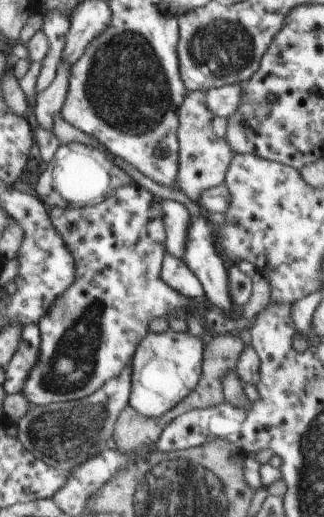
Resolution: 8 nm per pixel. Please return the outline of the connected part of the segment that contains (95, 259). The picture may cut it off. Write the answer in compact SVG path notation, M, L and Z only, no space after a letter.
M133 184L132 186L117 189L117 191L109 196L103 203L79 209L56 207L53 208L50 213L55 229L64 237L65 243L67 243L76 258L78 274L75 283L69 287L63 296L59 296L52 303L52 308L49 310L49 313L38 321L42 333L42 352L40 353L39 363L34 367L23 393L35 406L57 403L57 401L79 401L79 399L92 396L95 392L99 392L109 380L118 378L132 363L135 359L137 348L140 347L141 342L148 336L150 323L155 318L165 318L172 314L182 315L187 311L189 311L189 313L195 311L202 315L207 309L212 308L207 300L195 301L181 295L176 289L167 285L164 278L161 277L164 259L168 253L168 235L165 227L166 223L163 219L165 212L162 206L162 199L153 195L149 189L144 189Z

